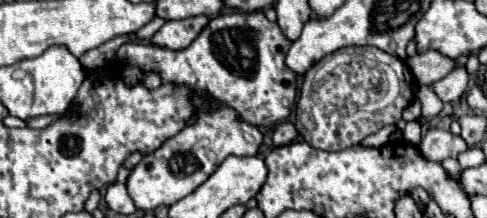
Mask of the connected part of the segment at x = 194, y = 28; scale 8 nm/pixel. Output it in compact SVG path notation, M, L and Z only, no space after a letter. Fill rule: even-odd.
M193 16L193 18L183 18L183 20L169 20L153 36L153 44L165 46L169 50L183 50L183 48L187 48L199 36L199 32L205 28L207 22L209 22L207 16Z

